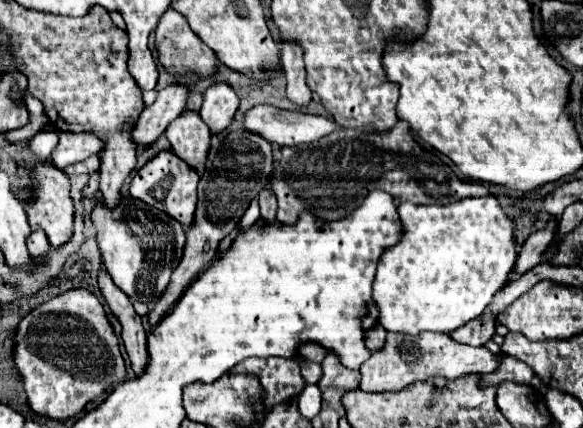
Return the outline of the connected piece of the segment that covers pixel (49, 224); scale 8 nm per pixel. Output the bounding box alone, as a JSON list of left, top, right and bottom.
[24,161,74,247]

